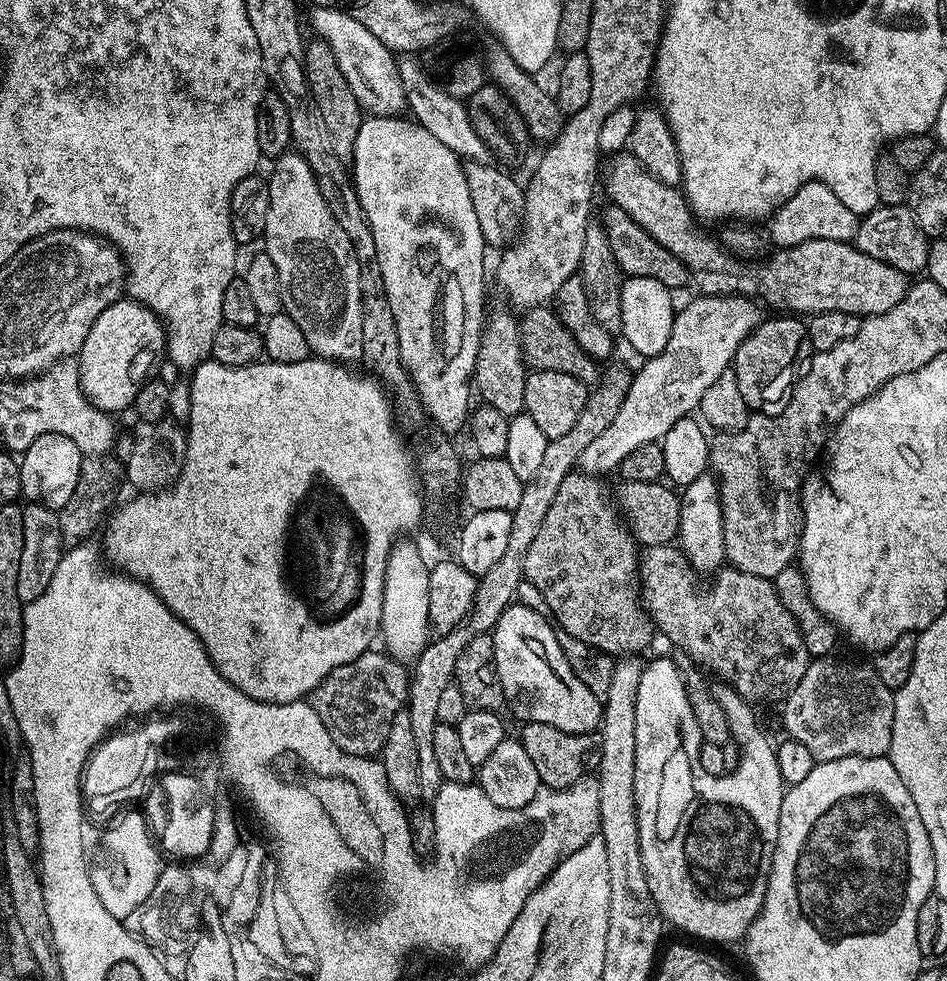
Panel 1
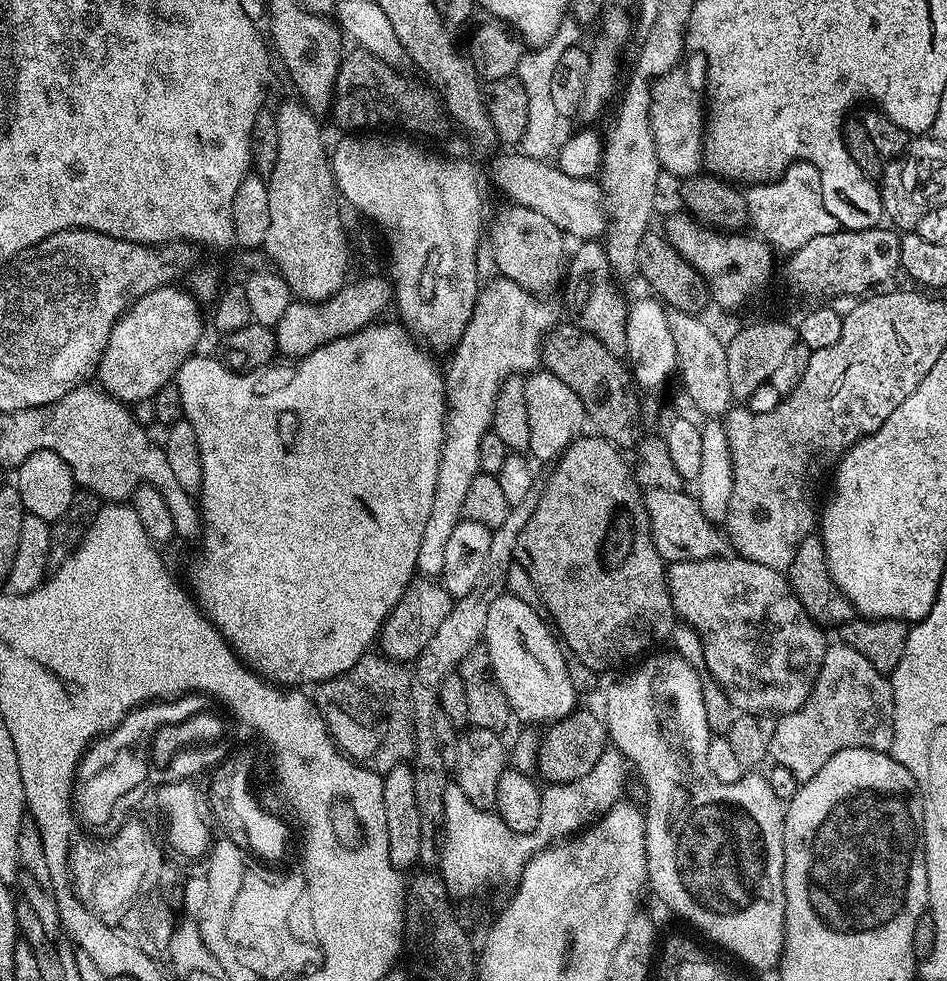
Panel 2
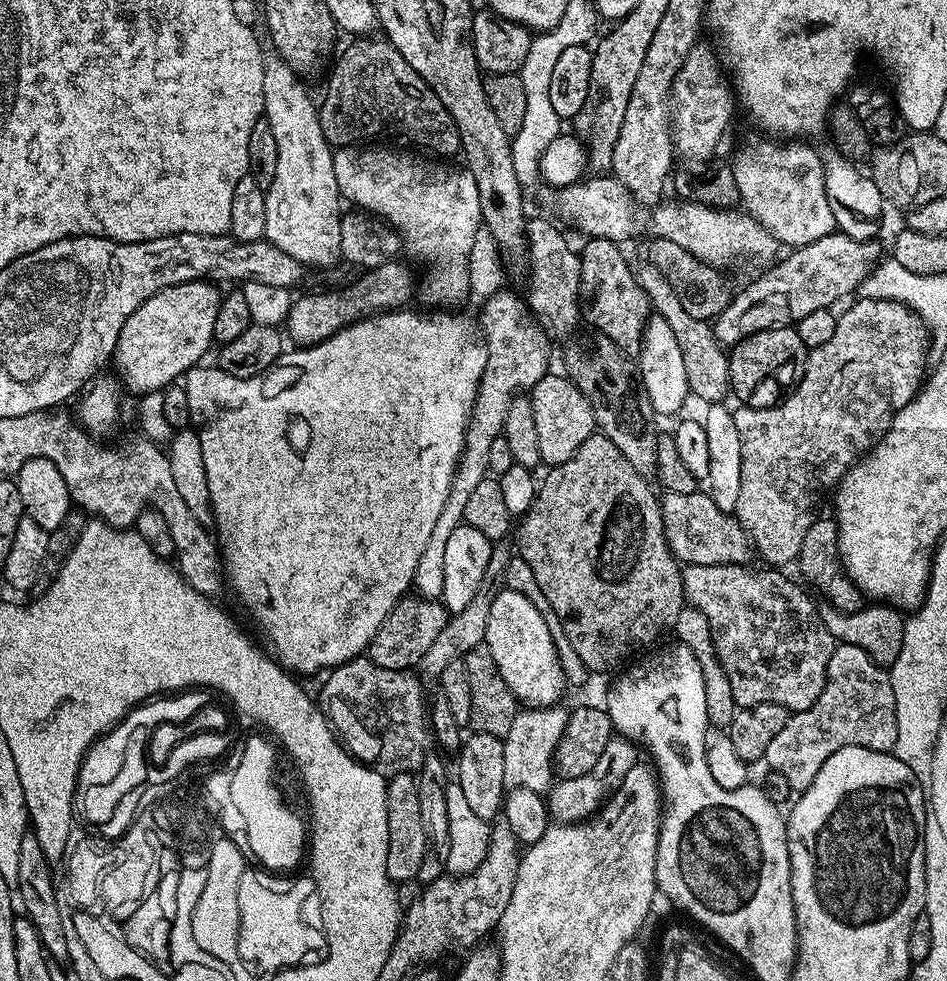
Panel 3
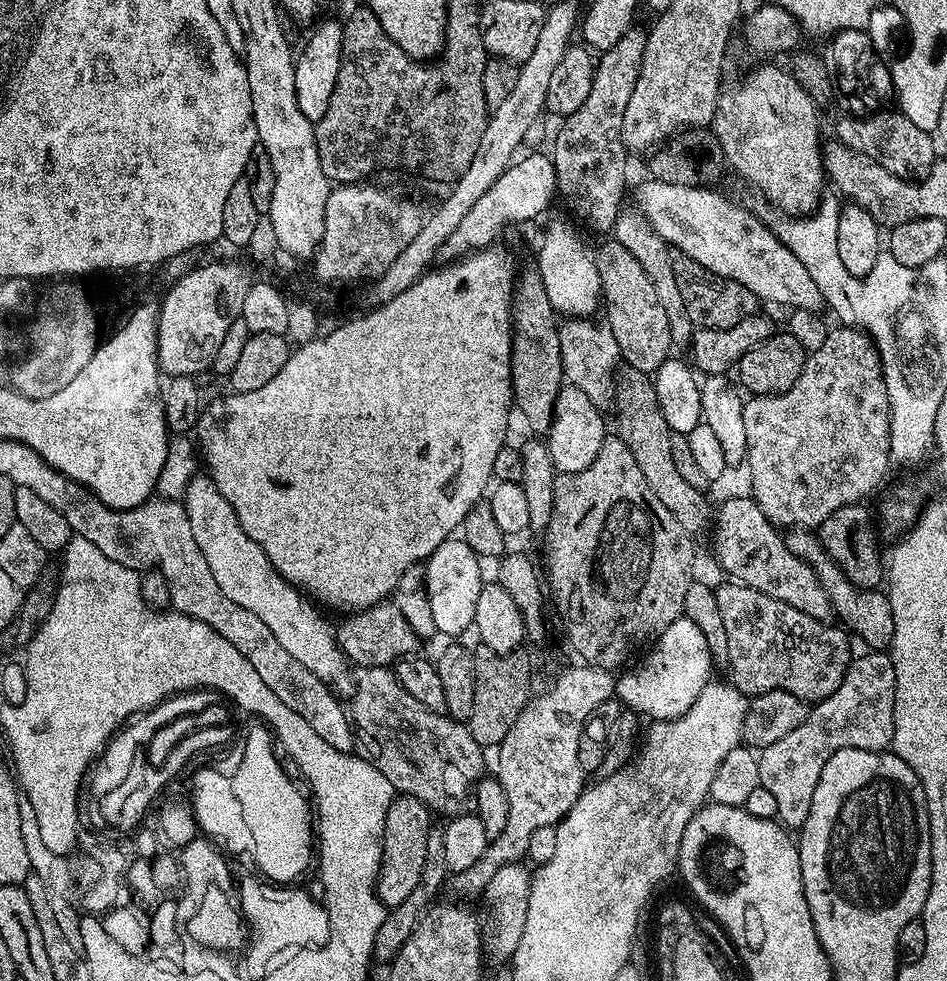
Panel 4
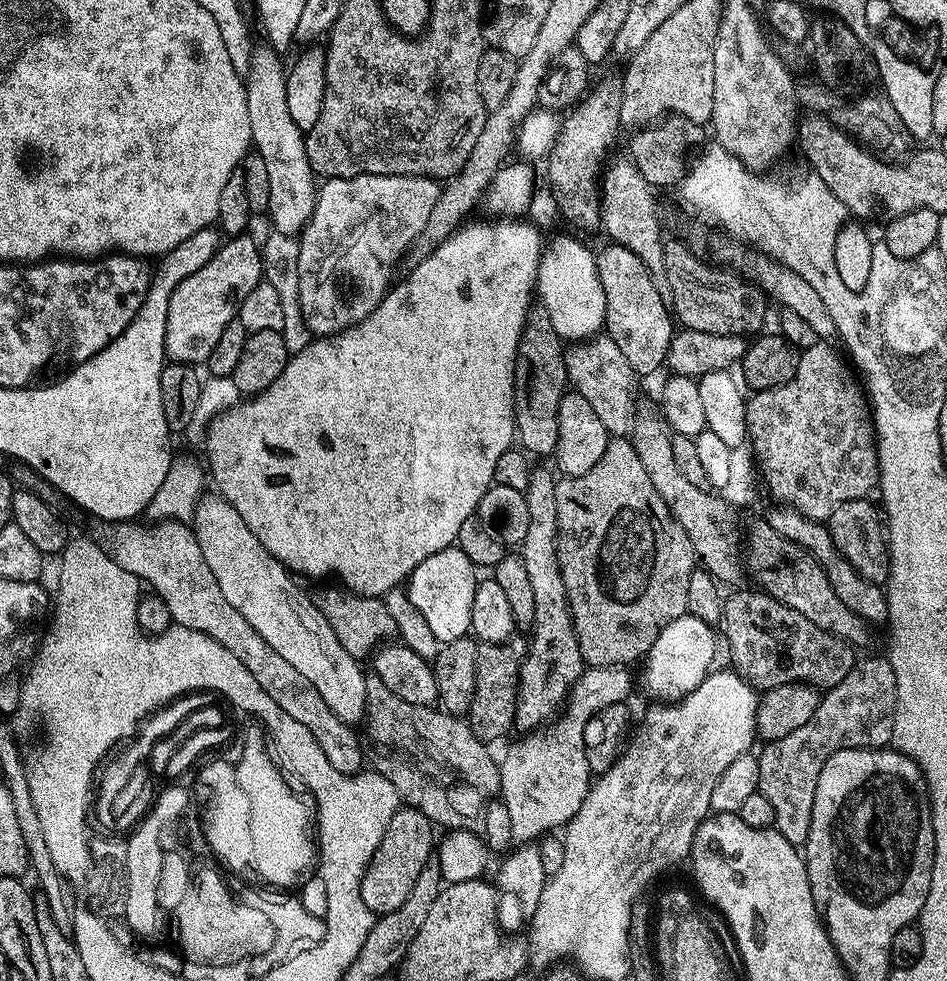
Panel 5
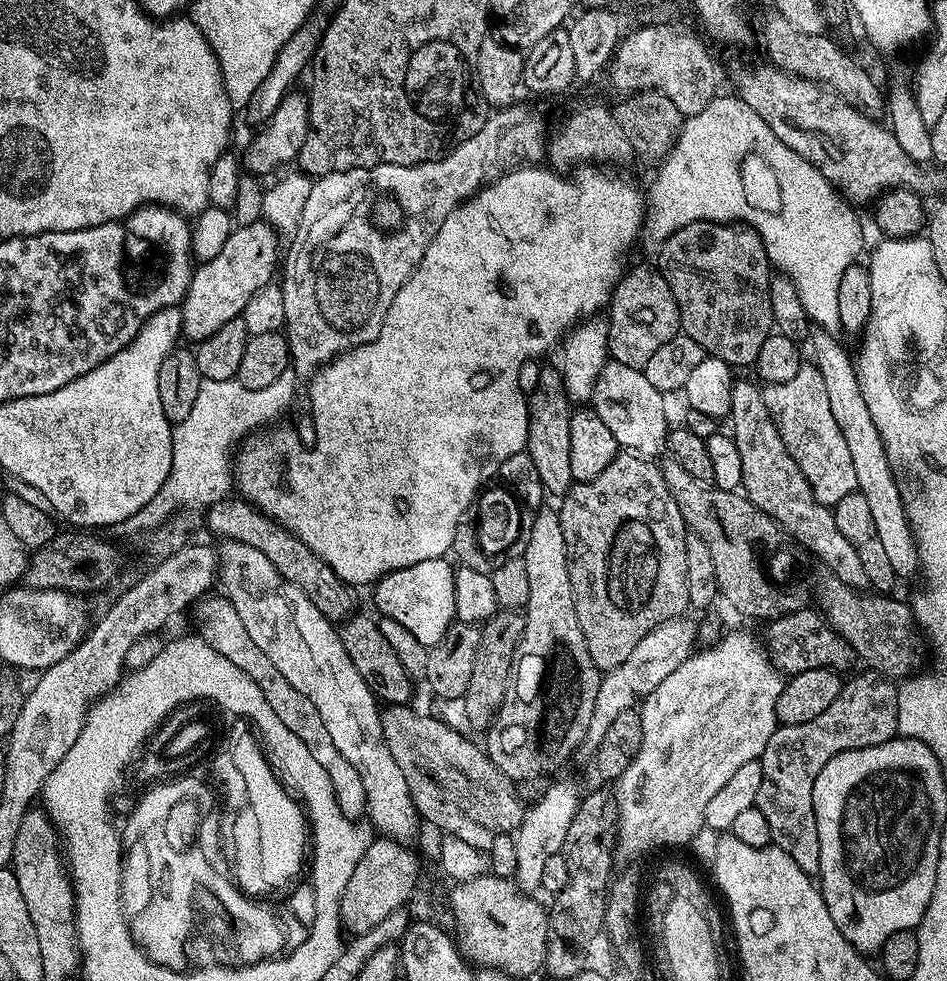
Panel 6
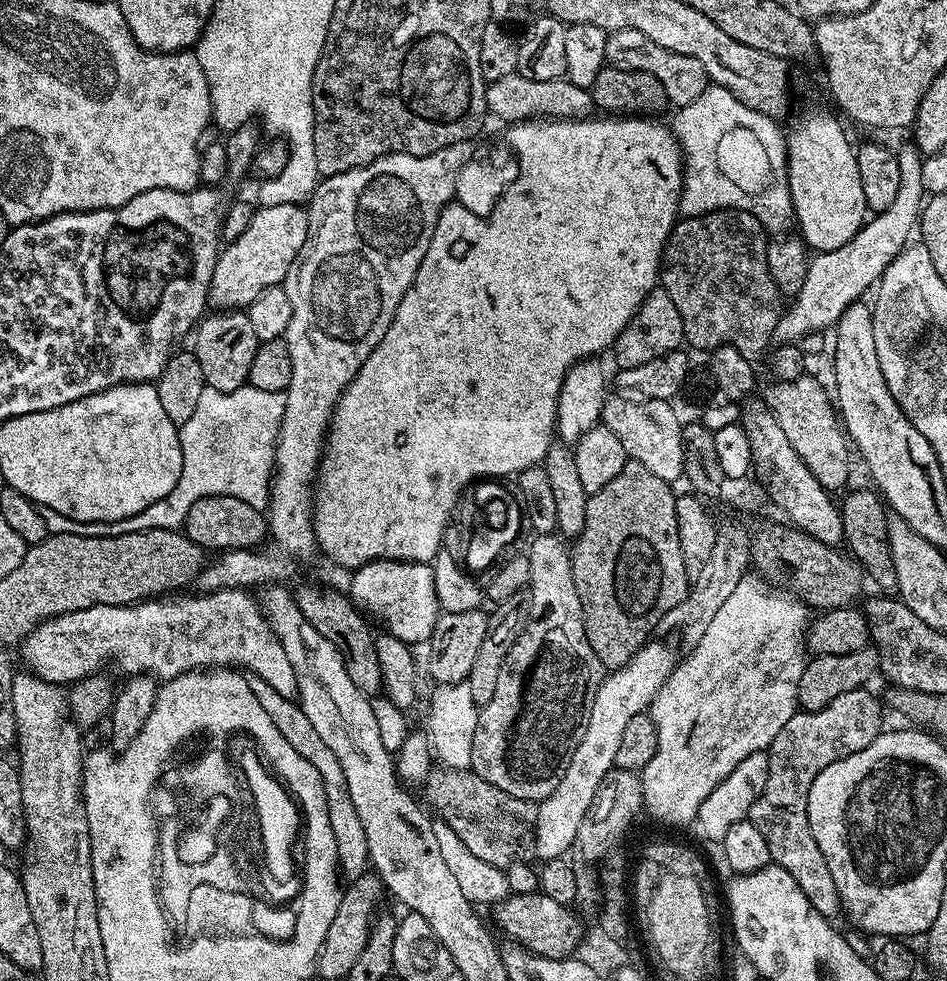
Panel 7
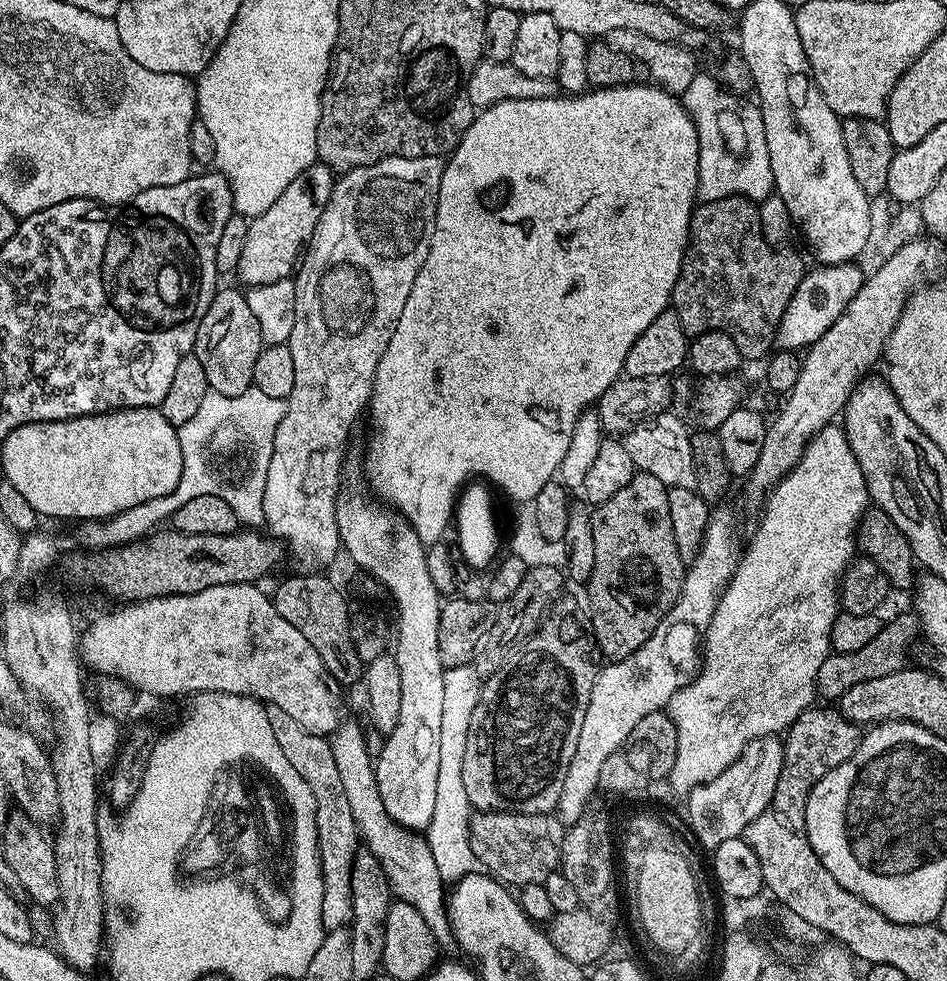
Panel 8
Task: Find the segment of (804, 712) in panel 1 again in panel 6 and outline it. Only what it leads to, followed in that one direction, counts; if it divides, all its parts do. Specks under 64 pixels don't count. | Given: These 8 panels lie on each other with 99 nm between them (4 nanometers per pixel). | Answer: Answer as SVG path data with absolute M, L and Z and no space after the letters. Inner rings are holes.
M864 670L861 676L856 676L852 681L845 683L840 689L838 698L830 702L829 708L822 710L818 718L801 724L786 724L777 727L776 733L766 742L766 750L759 758L762 766L762 786L758 786L755 807L766 814L766 822L770 822L772 844L782 849L802 870L810 877L815 877L820 871L818 858L818 826L814 818L814 782L818 774L822 774L822 766L830 762L843 752L858 750L866 746L878 746L882 742L893 739L897 735L896 723L898 722L898 698L896 697L897 685L890 682L889 677L879 675L871 670Z

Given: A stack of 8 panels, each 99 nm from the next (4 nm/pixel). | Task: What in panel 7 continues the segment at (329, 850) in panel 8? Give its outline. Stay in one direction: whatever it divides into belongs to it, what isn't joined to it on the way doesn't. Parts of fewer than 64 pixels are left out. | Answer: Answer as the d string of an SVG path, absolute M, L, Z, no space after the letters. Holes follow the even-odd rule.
M273 695L271 697L270 711L274 726L278 726L278 734L286 738L286 742L295 744L298 754L318 770L318 778L322 780L322 790L326 794L326 814L330 816L330 830L334 832L334 846L338 846L338 868L349 881L357 880L369 871L368 847L366 846L366 834L362 831L362 822L358 822L358 814L354 811L354 802L350 802L350 794L346 790L346 778L342 775L342 766L338 766L338 758L330 751L330 746L318 738L314 726L306 722L295 724L288 720L289 697ZM348 875L348 876L347 876Z

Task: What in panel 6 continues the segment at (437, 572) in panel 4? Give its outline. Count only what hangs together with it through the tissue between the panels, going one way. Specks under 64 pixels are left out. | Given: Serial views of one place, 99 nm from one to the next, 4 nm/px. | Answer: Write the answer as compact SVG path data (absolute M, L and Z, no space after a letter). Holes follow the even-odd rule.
M447 559L418 562L409 568L381 576L374 585L376 608L381 617L397 620L427 649L433 648L456 620L454 610L454 568Z

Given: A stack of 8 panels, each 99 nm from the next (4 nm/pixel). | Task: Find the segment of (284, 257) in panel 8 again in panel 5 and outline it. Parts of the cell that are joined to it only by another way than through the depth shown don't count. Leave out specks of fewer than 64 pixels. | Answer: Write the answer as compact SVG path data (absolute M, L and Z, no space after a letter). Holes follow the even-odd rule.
M241 234L221 243L218 254L174 290L170 298L170 314L166 318L164 343L169 361L193 366L207 362L210 350L214 350L214 346L218 346L218 338L222 338L222 330L237 319L240 301L262 282L264 264L260 261L260 244L250 237Z

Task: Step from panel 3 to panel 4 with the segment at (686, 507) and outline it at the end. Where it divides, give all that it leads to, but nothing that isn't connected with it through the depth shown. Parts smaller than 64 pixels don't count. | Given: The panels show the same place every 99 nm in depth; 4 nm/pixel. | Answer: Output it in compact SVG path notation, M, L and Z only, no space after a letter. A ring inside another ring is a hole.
M751 495L732 496L724 504L724 513L712 536L712 552L725 577L749 584L762 594L770 594L794 606L815 620L827 621L833 615L827 596L820 590L816 572L801 556L790 554L787 539L769 523Z

